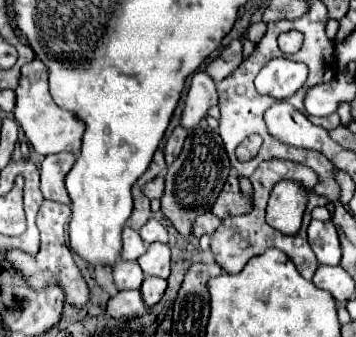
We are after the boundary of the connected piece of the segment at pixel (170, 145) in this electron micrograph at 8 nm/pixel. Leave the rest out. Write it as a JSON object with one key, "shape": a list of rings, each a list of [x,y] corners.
{"shape":[[[175,127],[175,131],[169,135],[169,139],[165,143],[165,161],[167,161],[167,165],[171,165],[179,157],[179,151],[185,143],[185,137],[187,137],[187,131],[183,127]]]}

